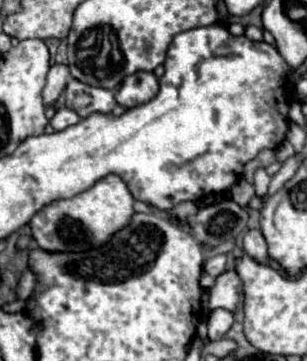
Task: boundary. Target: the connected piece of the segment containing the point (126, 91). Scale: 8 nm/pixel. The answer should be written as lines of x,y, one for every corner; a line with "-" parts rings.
139,72
123,78
123,82
115,88
115,100
125,106
133,108
151,100
159,90
159,82
153,72

